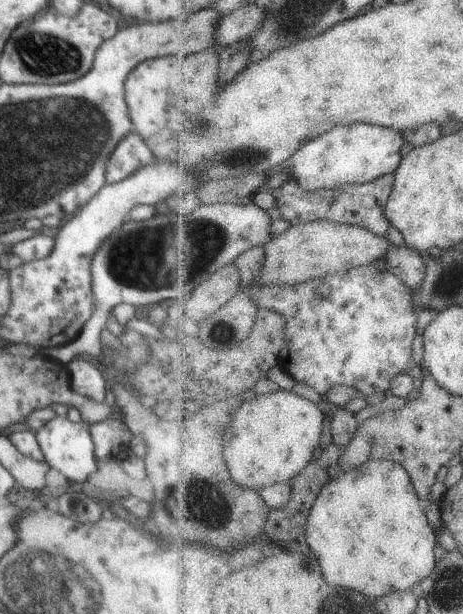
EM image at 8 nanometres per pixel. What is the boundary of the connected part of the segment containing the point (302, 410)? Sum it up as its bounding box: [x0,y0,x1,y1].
[225,390,325,491]

